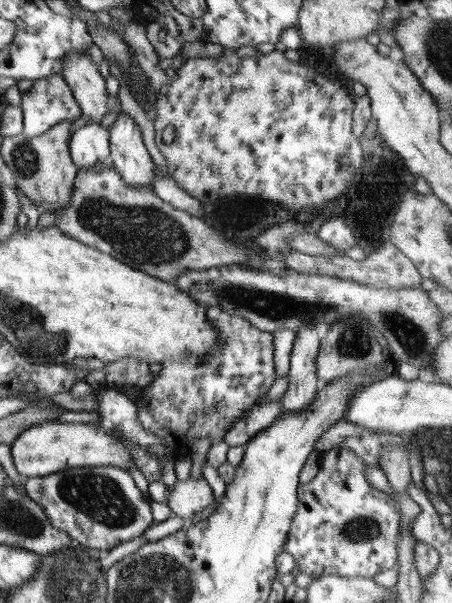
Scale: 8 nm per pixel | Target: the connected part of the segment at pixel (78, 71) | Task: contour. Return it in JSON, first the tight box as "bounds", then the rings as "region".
{"bounds":[61,52,107,123],"region":[[[69,52],[64,57],[61,76],[71,88],[81,108],[81,115],[90,117],[92,123],[100,123],[107,113],[107,89],[98,66],[83,53]]]}

